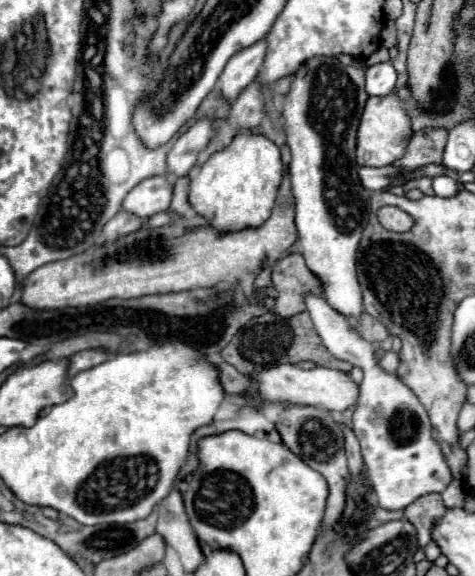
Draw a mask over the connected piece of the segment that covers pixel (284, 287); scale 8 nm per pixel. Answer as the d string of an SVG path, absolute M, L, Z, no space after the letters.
M299 252L281 258L273 266L273 284L279 292L273 312L283 318L291 318L305 310L305 294L323 296L319 278L305 266Z

